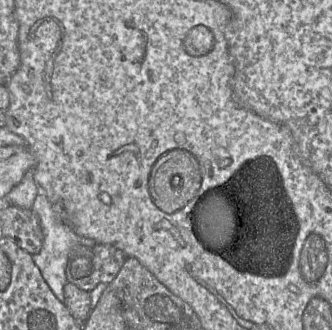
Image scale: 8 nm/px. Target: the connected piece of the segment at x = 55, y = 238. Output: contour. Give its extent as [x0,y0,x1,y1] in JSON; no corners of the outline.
[31,191,84,303]

